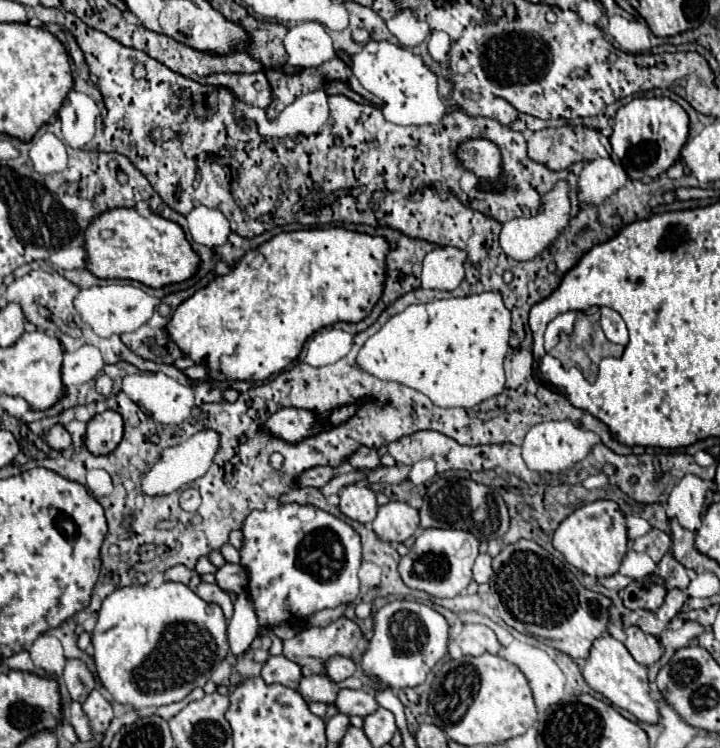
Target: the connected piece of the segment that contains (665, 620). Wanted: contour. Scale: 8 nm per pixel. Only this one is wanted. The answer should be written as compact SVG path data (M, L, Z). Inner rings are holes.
M679 588L669 590L669 592L667 592L667 596L665 596L665 602L663 602L663 604L661 604L661 608L655 612L657 622L659 622L657 632L645 633L652 635L663 633L667 629L667 625L671 621L671 618L679 614L679 610L681 610L681 606L683 606L683 604L685 604L685 594L683 594Z

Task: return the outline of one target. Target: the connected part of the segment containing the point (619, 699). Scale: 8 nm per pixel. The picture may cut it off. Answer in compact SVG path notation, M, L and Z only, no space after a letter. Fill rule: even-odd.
M605 634L593 642L593 652L583 666L583 676L593 690L601 692L613 706L631 712L639 722L649 722L649 724L661 722L659 702L651 696L647 666L637 664L633 656L629 656L629 650L625 648L625 644L615 640L613 636Z

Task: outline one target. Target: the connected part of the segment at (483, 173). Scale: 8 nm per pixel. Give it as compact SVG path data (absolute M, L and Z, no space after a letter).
M469 140L457 150L459 160L481 180L495 180L501 176L501 152L489 140Z

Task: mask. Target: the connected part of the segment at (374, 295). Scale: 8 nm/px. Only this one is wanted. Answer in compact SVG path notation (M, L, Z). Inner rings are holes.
M313 228L313 230L297 230L297 232L281 232L273 236L269 242L261 244L257 250L251 250L243 256L243 260L235 266L233 274L229 276L217 276L207 288L195 292L177 312L173 314L173 320L169 322L169 336L173 336L173 342L183 350L185 356L189 356L195 364L203 364L209 368L213 380L265 380L271 374L281 372L287 368L301 352L305 340L317 332L319 328L325 328L335 322L361 322L369 316L369 312L375 308L375 304L383 296L385 280L387 280L387 254L389 254L389 242L383 236L369 236L365 232L357 230L345 230L345 228Z

